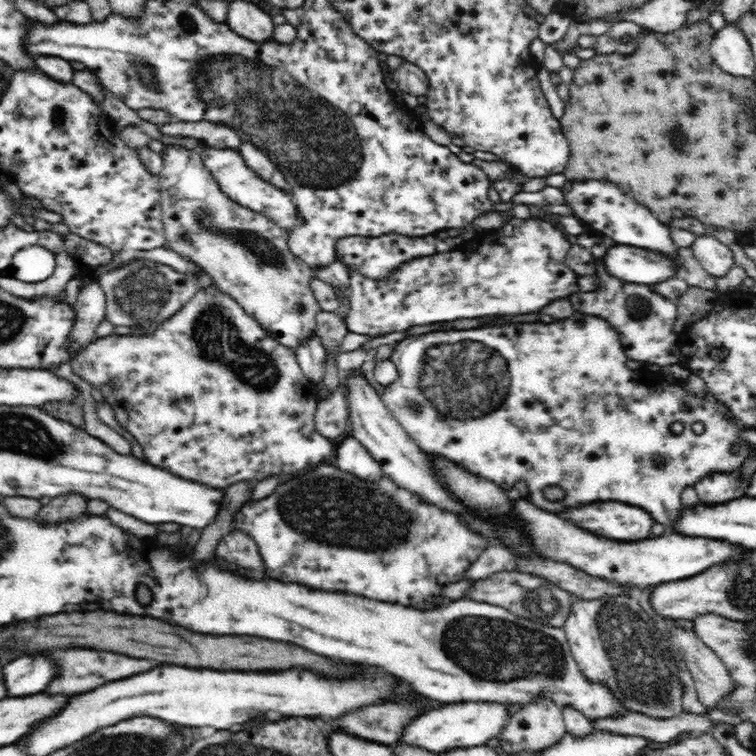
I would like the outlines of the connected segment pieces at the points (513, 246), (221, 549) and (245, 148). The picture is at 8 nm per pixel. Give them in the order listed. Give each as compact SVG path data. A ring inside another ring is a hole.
M531 217L526 220L513 218L502 227L478 234L476 242L478 242L478 250L472 252L472 254L466 254L466 252L460 254L460 252L452 252L450 250L441 253L437 252L436 254L432 254L432 256L420 256L420 258L408 260L408 262L402 264L402 266L398 266L398 268L392 270L392 274L390 274L388 278L384 278L384 280L370 280L353 270L351 266L348 266L350 272L350 310L345 316L347 329L350 332L356 332L356 334L382 336L390 332L408 331L412 326L424 326L424 324L434 324L434 322L450 322L450 320L456 320L456 318L484 318L484 316L516 316L516 314L530 314L530 312L540 312L546 304L550 304L550 302L554 302L554 300L562 300L562 298L568 298L570 294L578 292L578 275L565 263L565 256L572 244L566 239L564 233L548 222Z
M234 529L218 542L215 555L230 564L238 565L238 568L256 568L256 576L266 576L265 563L256 541L252 540L249 533L244 533L240 529Z
M247 141L243 142L243 146L238 151L245 163L254 172L257 172L265 181L273 184L276 188L288 192L289 184L280 172L280 169L276 168L276 165L269 159L266 153Z

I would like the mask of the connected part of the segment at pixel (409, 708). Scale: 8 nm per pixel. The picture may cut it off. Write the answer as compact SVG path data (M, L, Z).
M388 702L352 710L340 716L336 724L340 730L352 736L372 740L378 744L394 744L400 738L404 724L408 724L408 720L412 720L418 714L422 714L422 710L418 710L410 702Z

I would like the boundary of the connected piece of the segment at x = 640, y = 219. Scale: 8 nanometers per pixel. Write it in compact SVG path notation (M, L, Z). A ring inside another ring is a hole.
M567 181L561 189L568 202L566 205L572 207L573 216L580 222L592 224L590 228L600 230L617 244L654 250L678 261L679 247L672 240L670 225L658 220L649 208L641 206L617 184L608 181Z

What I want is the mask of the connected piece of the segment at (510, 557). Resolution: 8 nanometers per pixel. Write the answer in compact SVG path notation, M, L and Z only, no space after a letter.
M490 544L484 549L484 552L478 556L476 562L464 572L464 580L472 582L486 580L492 574L498 572L516 572L516 558L508 547L502 544Z

